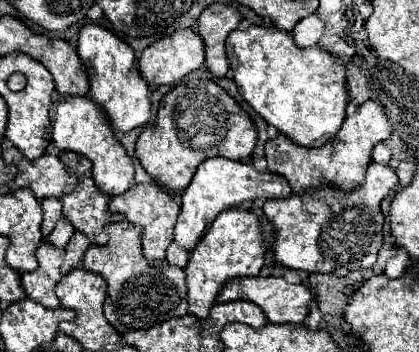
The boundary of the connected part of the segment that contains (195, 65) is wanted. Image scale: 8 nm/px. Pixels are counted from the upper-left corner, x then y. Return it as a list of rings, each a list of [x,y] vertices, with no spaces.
[[[190,28],[188,30],[176,30],[176,32],[168,34],[168,36],[164,36],[164,38],[160,38],[158,42],[150,44],[142,52],[142,56],[138,60],[142,78],[146,80],[148,86],[156,86],[156,88],[160,88],[160,86],[176,86],[184,76],[198,70],[202,64],[204,64],[204,42]]]

